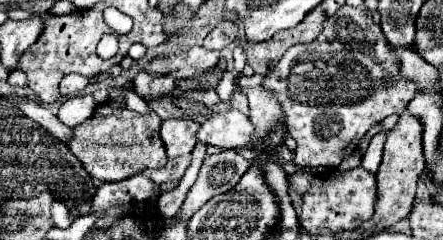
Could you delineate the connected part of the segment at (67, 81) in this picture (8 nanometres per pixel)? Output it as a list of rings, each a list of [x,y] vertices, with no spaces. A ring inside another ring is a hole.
[[[67,74],[63,80],[61,80],[61,96],[77,96],[85,86],[89,84],[87,78],[79,76],[79,74]]]

